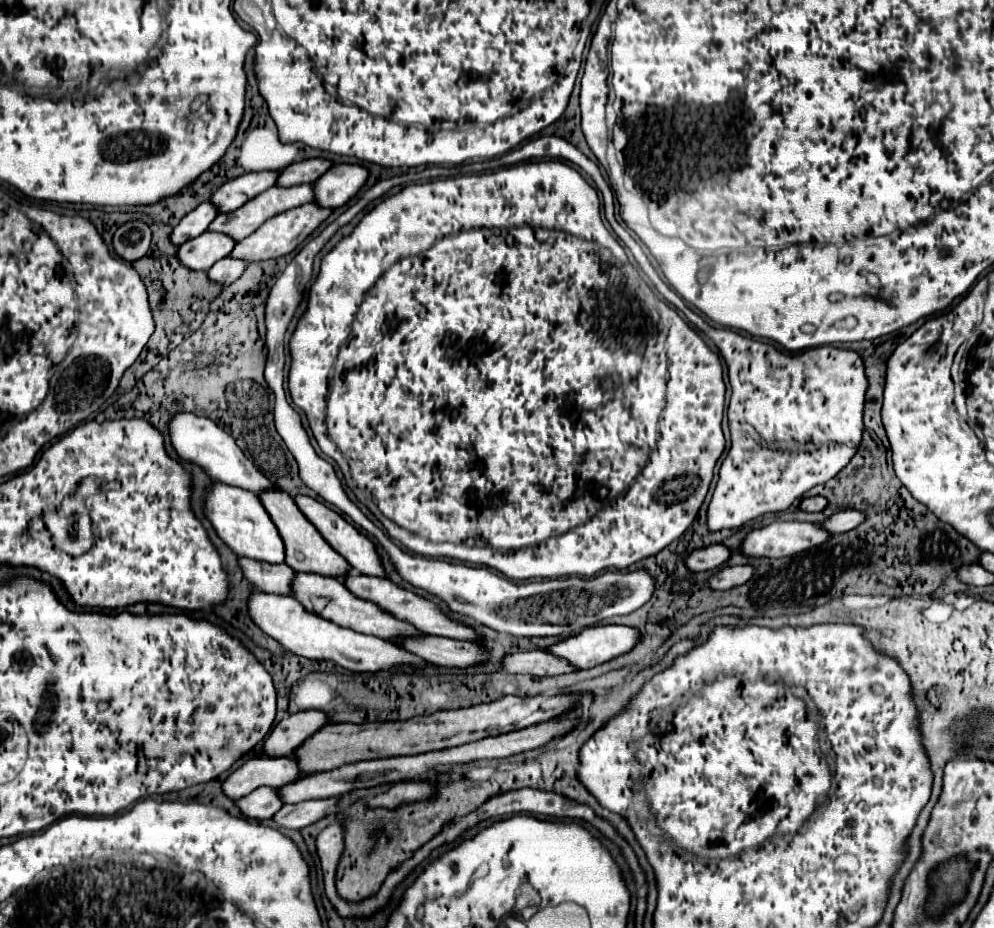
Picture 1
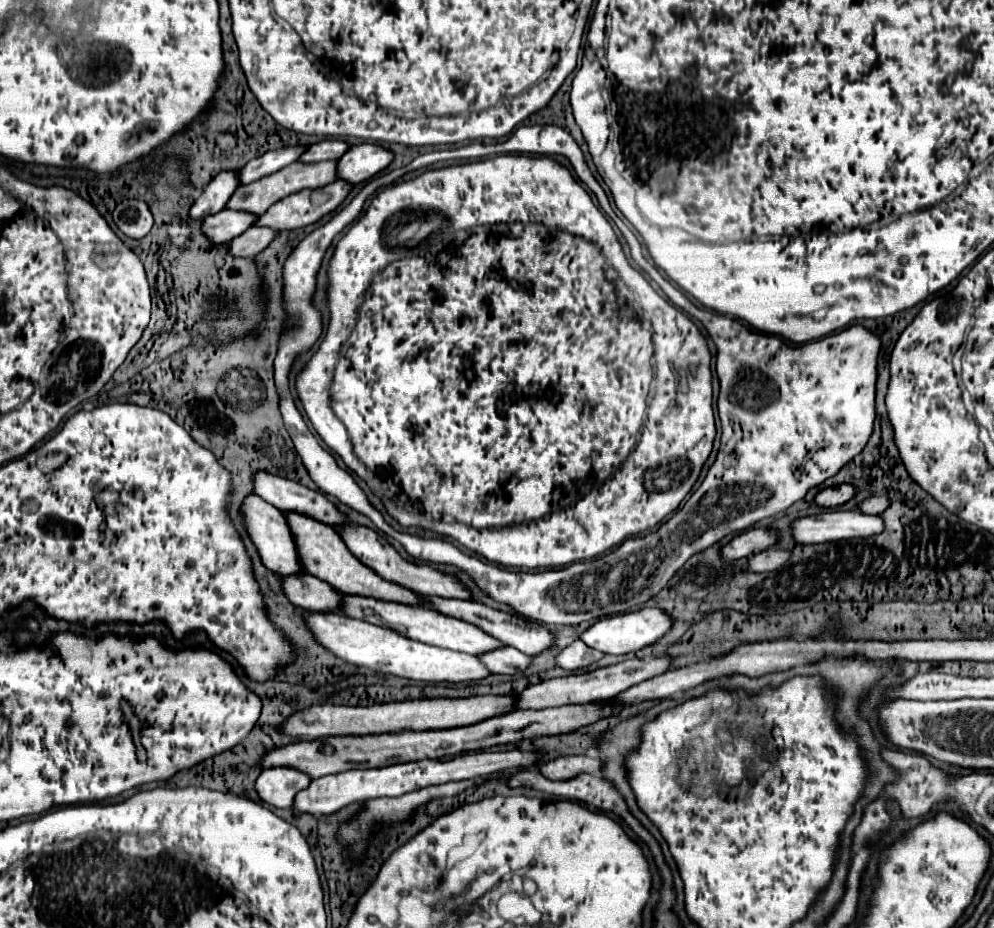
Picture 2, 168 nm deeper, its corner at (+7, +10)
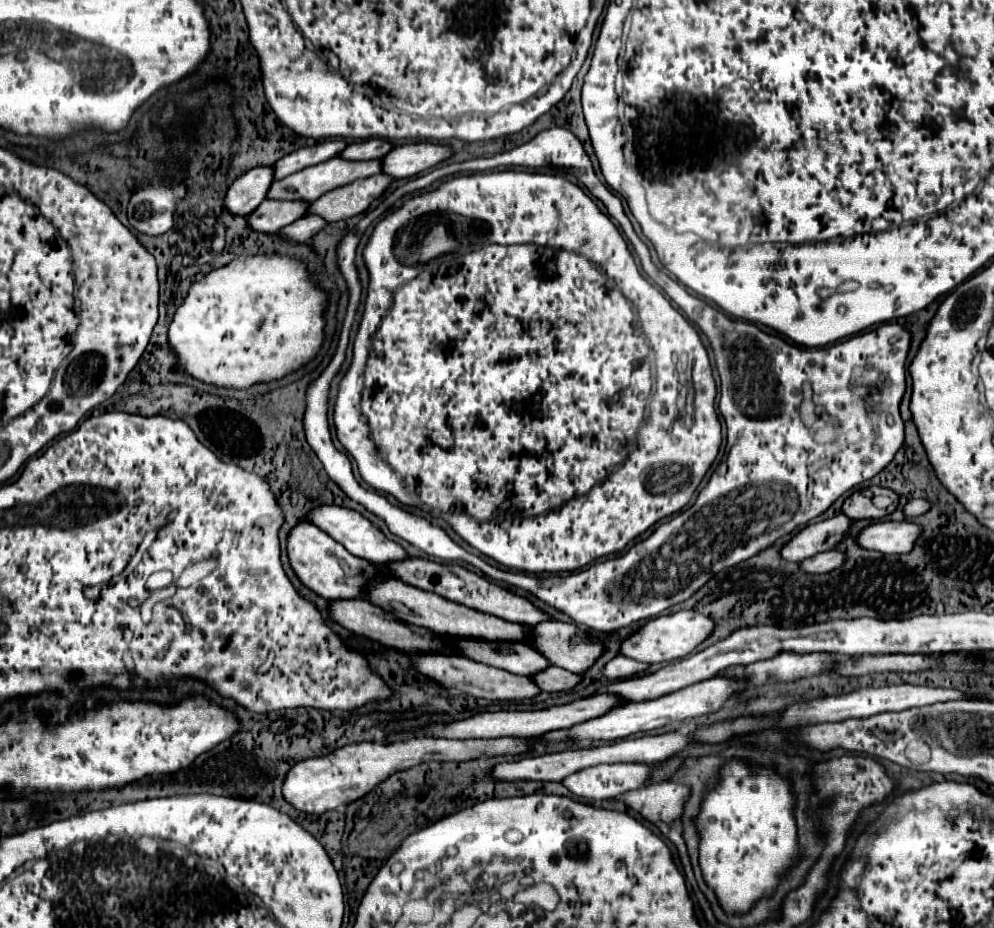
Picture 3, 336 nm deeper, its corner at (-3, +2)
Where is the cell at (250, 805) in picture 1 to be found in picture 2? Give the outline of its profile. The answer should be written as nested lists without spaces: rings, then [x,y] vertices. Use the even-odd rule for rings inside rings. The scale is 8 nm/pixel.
[[[275,766],[261,772],[255,782],[259,796],[277,808],[291,808],[295,794],[311,784],[311,776],[289,766]]]

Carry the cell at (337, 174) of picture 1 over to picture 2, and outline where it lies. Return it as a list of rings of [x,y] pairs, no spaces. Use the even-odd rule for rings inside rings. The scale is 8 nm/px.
[[[365,142],[349,148],[349,152],[339,160],[337,174],[351,184],[361,184],[385,170],[391,162],[393,154],[387,148]]]

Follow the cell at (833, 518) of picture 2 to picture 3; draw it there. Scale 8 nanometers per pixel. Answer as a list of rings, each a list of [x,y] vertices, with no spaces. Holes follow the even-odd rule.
[[[875,522],[865,526],[857,544],[867,550],[879,550],[883,554],[903,554],[909,552],[919,536],[919,526],[913,522]]]

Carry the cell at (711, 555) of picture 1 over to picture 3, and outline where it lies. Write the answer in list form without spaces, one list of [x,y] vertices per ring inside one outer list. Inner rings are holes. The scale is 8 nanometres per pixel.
[[[843,514],[817,524],[809,524],[801,528],[787,544],[783,544],[779,556],[789,562],[801,562],[803,558],[831,550],[847,534],[849,524],[851,520]]]

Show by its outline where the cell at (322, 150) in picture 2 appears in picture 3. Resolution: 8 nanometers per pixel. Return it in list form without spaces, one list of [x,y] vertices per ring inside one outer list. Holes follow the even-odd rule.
[[[363,140],[363,142],[351,142],[339,156],[343,160],[377,160],[385,156],[393,146],[387,140]]]

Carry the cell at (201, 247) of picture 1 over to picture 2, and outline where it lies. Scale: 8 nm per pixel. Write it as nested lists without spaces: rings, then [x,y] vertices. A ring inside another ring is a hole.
[[[225,208],[225,210],[205,218],[203,232],[215,244],[231,242],[233,238],[241,236],[249,226],[253,226],[257,222],[257,218],[259,216],[251,214],[251,212],[241,212],[241,210]]]

